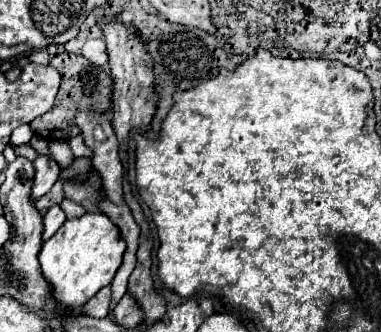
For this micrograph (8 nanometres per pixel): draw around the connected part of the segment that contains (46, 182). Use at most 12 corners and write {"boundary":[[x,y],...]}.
{"boundary":[[46,154],[34,160],[32,198],[38,200],[60,178],[62,168]]}

